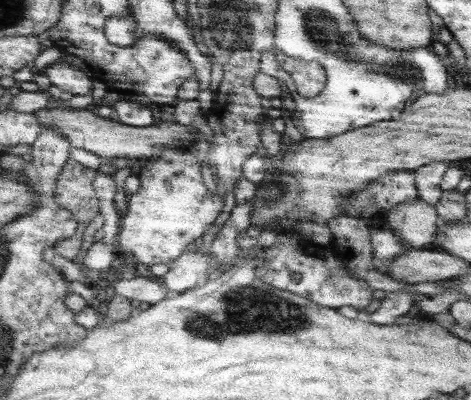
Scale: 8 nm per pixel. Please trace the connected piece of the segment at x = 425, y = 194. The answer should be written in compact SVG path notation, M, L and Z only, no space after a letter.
M430 162L426 166L420 166L420 168L411 171L414 174L417 198L430 206L436 204L442 193L439 184L445 170L446 164L444 162Z

